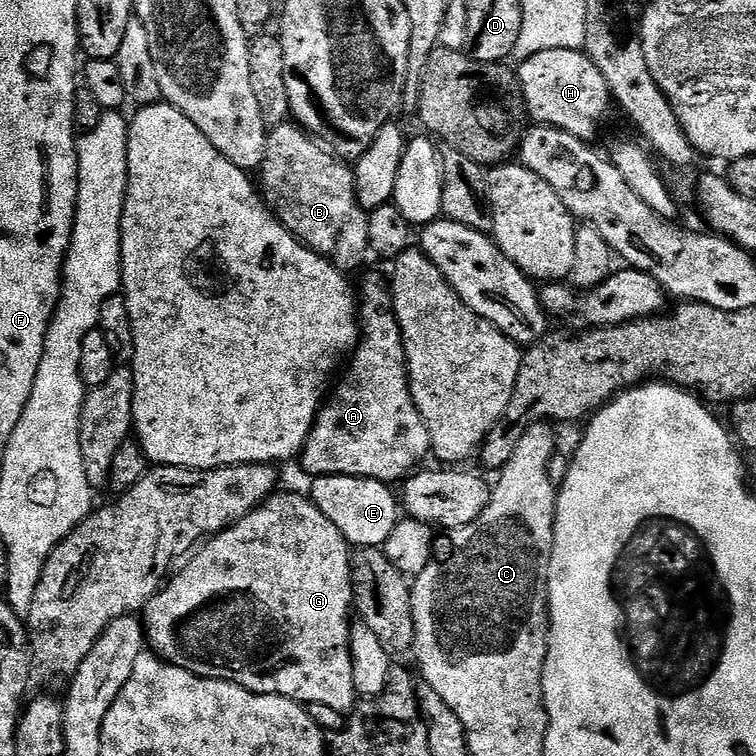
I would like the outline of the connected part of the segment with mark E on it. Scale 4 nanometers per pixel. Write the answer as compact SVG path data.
M317 476L312 481L310 499L326 518L337 526L351 547L380 548L400 521L400 502L385 481L360 479L357 476Z

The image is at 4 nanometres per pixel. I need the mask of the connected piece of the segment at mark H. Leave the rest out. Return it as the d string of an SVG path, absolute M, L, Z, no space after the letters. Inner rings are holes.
M542 50L519 61L518 75L524 95L524 107L537 125L548 124L552 128L568 132L574 138L594 141L600 132L600 123L607 118L608 107L611 109L614 101L606 86L606 78L602 78L598 66L594 66L587 52Z

